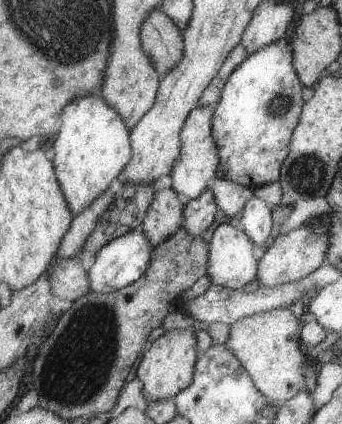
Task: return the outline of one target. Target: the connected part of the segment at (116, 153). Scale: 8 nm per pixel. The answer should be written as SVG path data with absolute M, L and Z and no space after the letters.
M100 91L78 97L68 103L64 111L61 114L61 131L53 139L53 161L61 189L75 215L91 206L109 187L116 185L117 177L132 159L131 130Z

